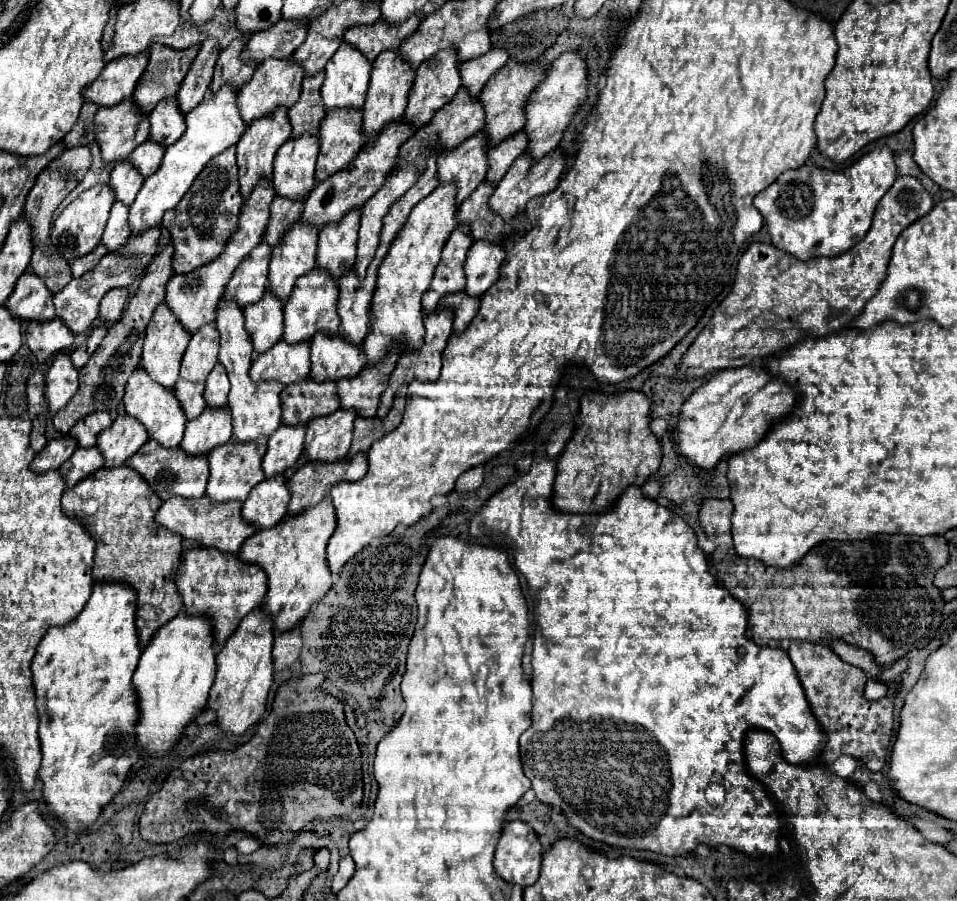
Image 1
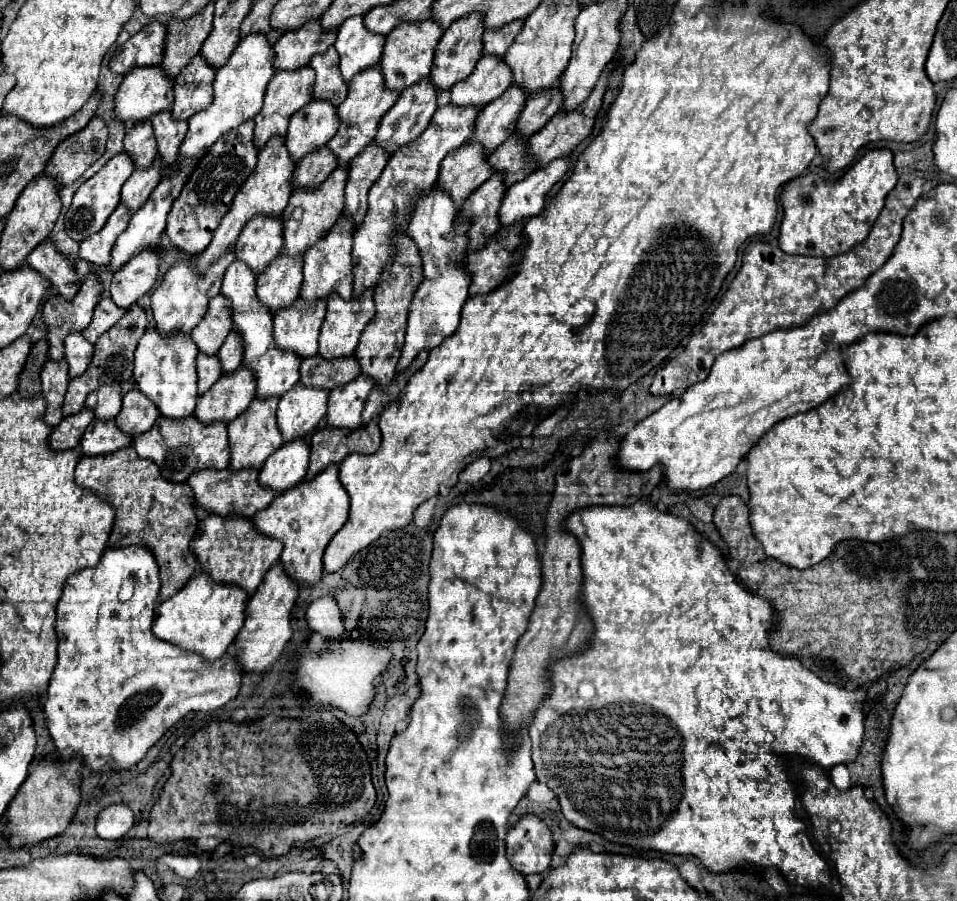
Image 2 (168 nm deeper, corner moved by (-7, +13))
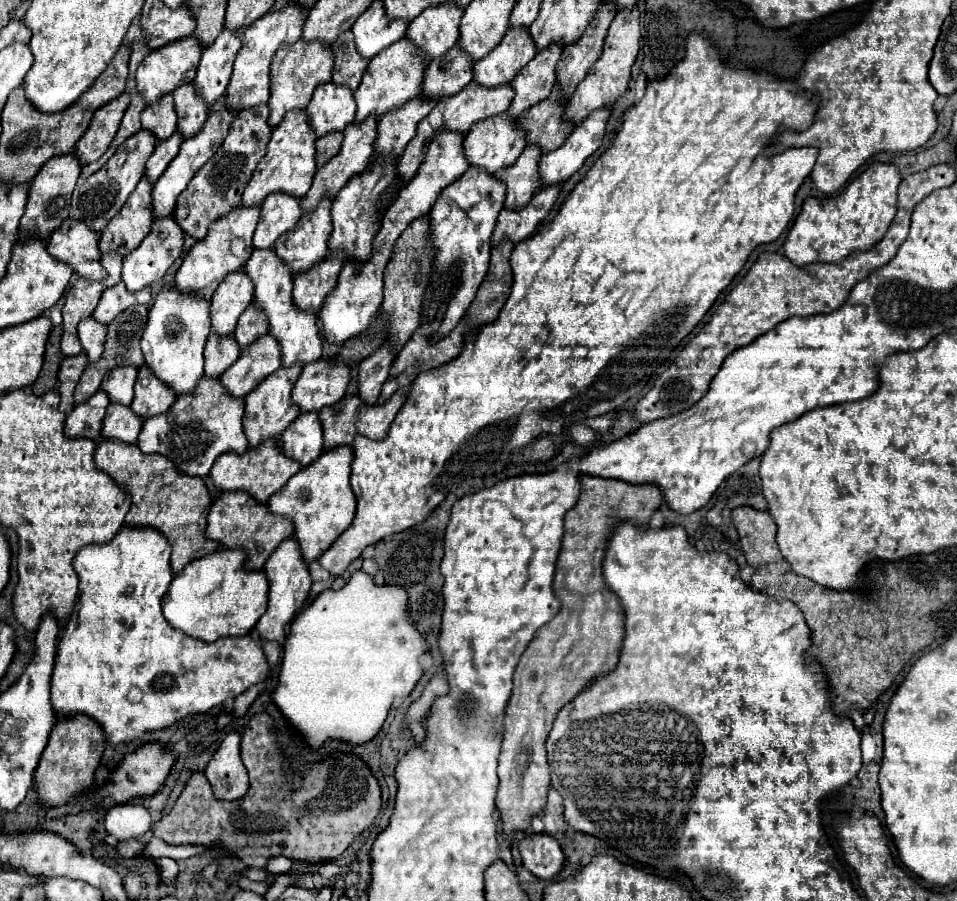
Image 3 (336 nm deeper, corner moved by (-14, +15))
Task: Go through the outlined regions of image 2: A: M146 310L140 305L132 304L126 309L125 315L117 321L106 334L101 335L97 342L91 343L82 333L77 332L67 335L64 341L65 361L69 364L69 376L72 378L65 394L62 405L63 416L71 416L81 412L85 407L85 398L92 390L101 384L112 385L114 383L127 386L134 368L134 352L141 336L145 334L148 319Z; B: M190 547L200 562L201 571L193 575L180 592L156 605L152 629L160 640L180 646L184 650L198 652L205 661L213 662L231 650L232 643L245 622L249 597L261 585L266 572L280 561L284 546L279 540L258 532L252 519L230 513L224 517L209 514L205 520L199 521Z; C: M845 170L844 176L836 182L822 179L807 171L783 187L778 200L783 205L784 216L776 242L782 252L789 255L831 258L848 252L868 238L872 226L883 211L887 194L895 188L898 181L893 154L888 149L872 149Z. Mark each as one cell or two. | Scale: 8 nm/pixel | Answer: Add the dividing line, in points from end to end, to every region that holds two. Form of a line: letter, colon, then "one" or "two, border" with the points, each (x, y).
A: two, border (94, 343), (92, 357), (86, 370), (72, 378)
B: two, border (201, 570), (216, 581), (237, 584), (249, 596)
C: one

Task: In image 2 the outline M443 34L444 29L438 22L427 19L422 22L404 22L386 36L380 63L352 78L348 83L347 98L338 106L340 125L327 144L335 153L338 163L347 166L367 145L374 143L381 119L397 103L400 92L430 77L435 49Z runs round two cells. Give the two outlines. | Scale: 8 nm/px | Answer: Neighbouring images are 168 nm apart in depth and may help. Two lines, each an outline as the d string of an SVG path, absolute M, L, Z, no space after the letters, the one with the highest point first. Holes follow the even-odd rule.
M432 19L422 22L404 22L393 28L391 33L386 36L386 43L379 63L387 88L403 92L405 88L430 77L435 49L443 34L442 26Z
M380 65L371 66L353 77L349 85L349 93L343 103L338 106L340 125L333 138L327 144L335 153L338 163L348 165L367 145L374 143L378 126L387 111L397 103L400 92L391 90L385 85Z

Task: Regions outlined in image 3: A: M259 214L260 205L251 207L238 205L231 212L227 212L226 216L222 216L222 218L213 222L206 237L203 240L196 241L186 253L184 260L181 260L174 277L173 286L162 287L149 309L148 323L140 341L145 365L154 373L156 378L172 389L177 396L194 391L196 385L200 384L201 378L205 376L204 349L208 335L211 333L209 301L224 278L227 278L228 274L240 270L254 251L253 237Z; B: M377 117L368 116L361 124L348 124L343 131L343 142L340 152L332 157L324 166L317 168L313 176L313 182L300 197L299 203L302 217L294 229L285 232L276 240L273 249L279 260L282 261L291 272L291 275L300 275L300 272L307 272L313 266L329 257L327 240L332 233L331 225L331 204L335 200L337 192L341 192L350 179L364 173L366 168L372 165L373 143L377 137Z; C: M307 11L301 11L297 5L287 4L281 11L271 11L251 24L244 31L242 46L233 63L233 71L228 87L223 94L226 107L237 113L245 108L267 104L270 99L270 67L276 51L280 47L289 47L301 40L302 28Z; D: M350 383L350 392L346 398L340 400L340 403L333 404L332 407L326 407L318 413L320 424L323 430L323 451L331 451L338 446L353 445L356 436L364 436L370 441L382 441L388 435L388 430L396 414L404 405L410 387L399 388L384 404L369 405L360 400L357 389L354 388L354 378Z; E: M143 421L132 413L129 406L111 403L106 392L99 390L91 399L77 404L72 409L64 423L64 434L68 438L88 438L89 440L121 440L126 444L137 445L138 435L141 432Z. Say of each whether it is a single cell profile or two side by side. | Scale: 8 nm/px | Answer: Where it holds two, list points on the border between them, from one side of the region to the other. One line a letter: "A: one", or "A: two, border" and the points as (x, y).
A: two, border (172, 287), (181, 293), (195, 293), (209, 300)
B: two, border (331, 201), (325, 197), (314, 211), (308, 215), (303, 215)
C: one
D: one
E: two, border (110, 402), (106, 406), (102, 420), (100, 431), (102, 439)

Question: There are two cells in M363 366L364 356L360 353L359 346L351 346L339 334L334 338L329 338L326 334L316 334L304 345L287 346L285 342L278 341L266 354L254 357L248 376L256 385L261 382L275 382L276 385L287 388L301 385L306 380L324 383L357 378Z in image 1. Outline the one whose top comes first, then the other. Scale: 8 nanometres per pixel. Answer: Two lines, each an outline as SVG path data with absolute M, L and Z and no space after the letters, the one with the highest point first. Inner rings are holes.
M316 334L310 340L309 380L315 383L339 382L357 378L364 366L364 356L359 346L351 346L341 335L329 338Z
M278 341L266 354L254 357L248 376L251 382L260 385L261 382L275 382L276 385L297 386L309 380L310 345L287 346Z

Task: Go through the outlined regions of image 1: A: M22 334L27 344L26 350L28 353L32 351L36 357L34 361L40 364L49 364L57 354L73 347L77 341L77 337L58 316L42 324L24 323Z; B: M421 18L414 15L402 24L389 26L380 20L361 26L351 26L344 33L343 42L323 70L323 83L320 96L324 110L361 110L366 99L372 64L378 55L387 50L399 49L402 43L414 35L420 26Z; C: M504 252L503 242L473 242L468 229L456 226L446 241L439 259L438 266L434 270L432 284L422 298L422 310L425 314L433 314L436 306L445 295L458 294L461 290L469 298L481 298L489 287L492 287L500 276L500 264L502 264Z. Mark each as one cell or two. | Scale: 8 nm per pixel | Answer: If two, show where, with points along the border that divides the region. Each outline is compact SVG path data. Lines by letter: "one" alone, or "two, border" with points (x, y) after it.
A: one
B: two, border (342, 42), (356, 49), (371, 64)
C: two, border (472, 241), (466, 251), (462, 264), (465, 277), (463, 289)

